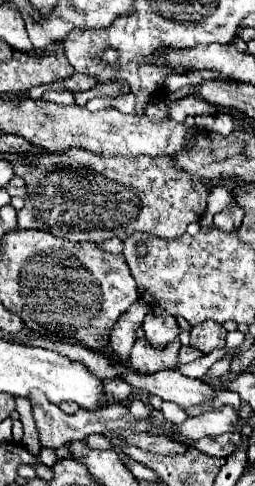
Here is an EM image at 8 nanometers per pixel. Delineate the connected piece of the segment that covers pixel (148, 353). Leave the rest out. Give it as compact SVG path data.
M138 338L128 364L138 370L138 372L158 372L164 368L176 368L176 360L178 360L178 350L180 350L180 340L176 338L174 342L170 342L170 346L166 346L166 350L154 350L154 346L150 346L150 342L146 342L146 338Z

